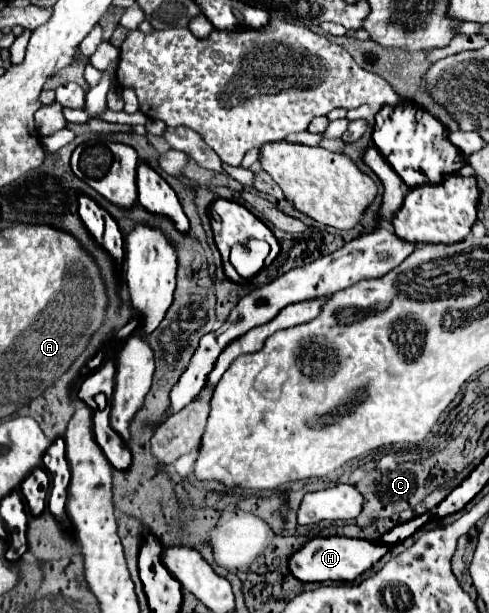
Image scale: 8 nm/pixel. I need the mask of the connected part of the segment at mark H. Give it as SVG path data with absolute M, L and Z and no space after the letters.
M315 537L289 559L291 573L301 581L355 581L369 571L391 547L379 541L351 537Z

